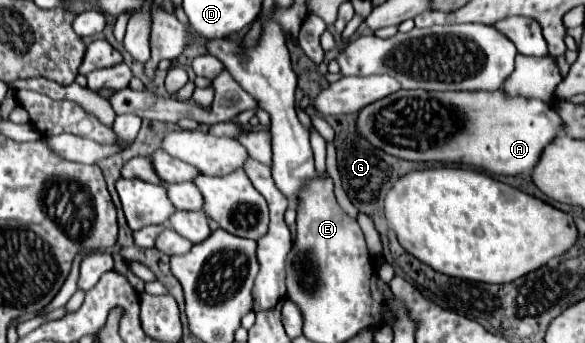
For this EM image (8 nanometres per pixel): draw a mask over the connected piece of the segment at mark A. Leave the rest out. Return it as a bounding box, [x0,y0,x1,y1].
[358,89,564,175]

